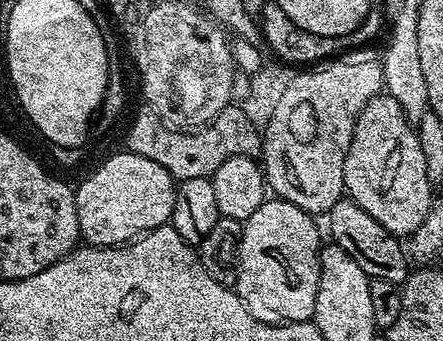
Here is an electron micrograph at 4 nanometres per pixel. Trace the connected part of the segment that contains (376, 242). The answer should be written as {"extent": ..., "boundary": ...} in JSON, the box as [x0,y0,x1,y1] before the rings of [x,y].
{"extent":[326,199,410,287],"boundary":[[[341,199],[334,203],[334,207],[326,214],[326,220],[332,224],[331,240],[338,247],[342,247],[342,251],[346,251],[346,255],[350,255],[350,259],[354,259],[358,267],[362,267],[369,279],[386,279],[386,283],[394,283],[397,287],[403,286],[408,278],[410,266],[407,257],[409,254],[401,238],[386,231],[386,227],[382,227],[382,223],[374,219],[374,215],[362,211],[360,204],[351,199]]]}

